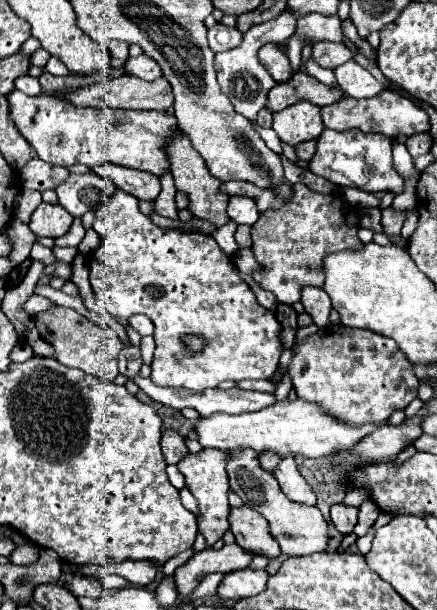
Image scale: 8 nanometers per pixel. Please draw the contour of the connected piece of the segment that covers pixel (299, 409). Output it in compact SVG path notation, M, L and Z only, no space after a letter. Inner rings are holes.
M283 400L265 410L251 414L213 414L209 418L201 418L197 422L199 444L205 448L221 448L221 450L241 450L251 448L261 456L265 450L271 450L279 456L305 456L305 458L321 458L333 452L333 448L347 448L357 444L363 436L375 430L375 424L365 424L361 428L351 428L341 424L337 418L325 414L317 404L305 400Z

